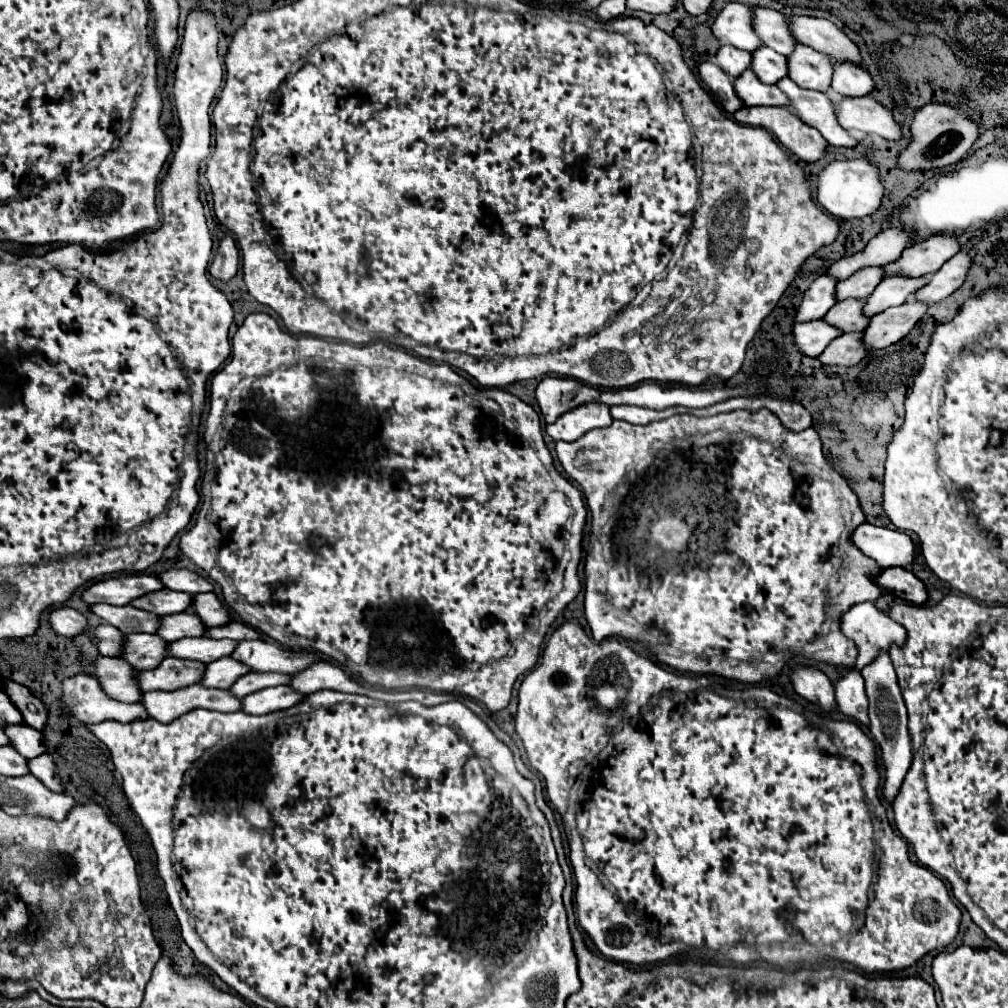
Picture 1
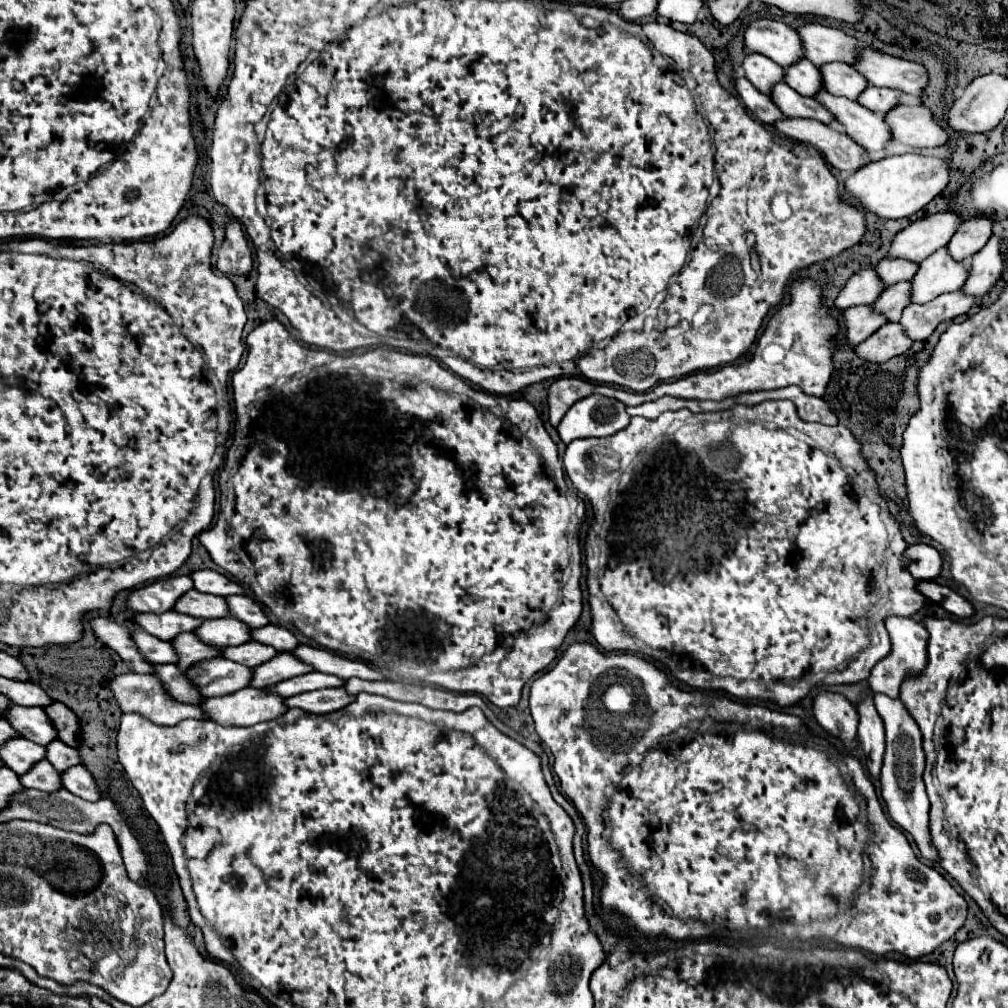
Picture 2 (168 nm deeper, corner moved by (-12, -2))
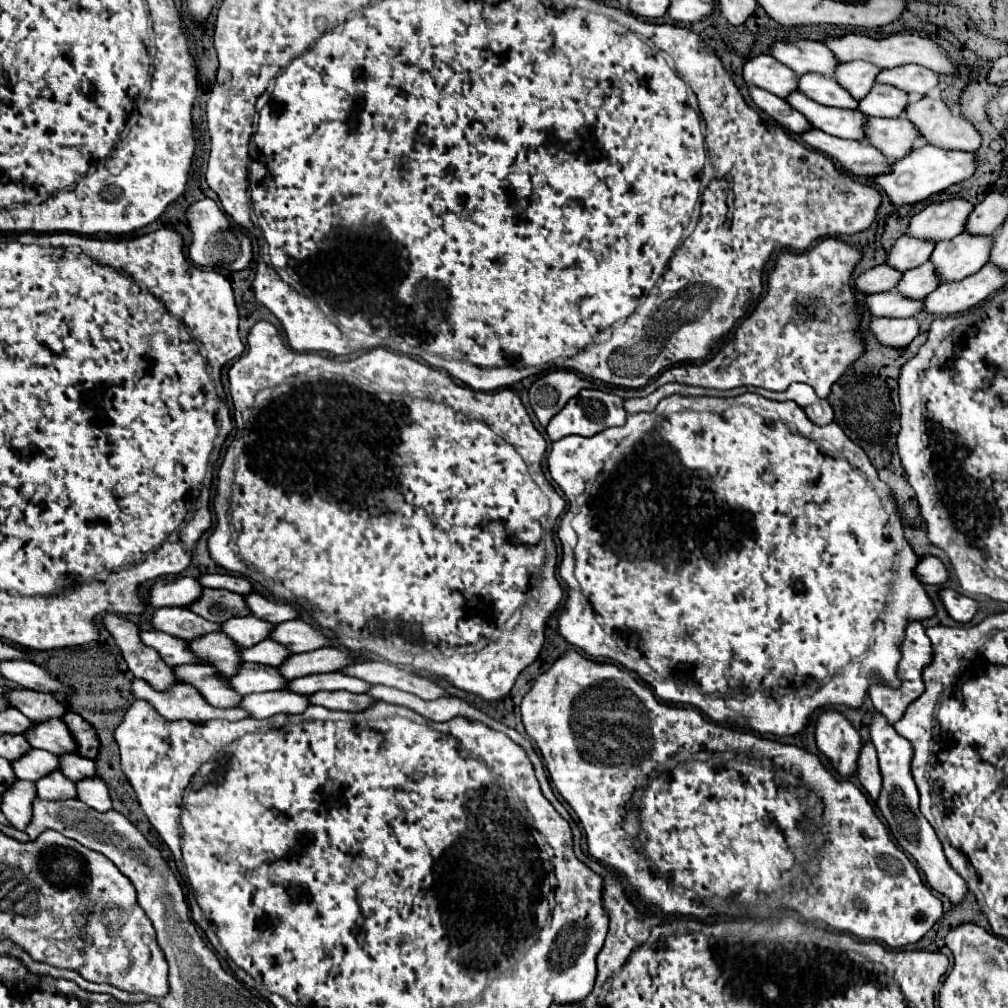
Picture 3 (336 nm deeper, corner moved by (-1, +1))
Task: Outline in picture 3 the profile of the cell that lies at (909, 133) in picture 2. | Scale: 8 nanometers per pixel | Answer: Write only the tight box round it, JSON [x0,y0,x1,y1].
[904,97,982,151]

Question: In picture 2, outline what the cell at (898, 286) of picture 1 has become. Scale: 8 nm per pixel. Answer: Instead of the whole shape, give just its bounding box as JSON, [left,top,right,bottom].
[911,248,965,304]

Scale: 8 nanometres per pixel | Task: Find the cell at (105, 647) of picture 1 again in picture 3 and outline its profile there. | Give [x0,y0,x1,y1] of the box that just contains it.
[140,631,206,667]

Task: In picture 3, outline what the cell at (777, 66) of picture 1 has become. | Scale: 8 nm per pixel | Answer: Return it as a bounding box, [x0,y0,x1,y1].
[800,75,858,109]

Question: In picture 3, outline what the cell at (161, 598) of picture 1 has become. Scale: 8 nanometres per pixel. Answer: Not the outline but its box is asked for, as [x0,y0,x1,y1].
[190,589,250,623]

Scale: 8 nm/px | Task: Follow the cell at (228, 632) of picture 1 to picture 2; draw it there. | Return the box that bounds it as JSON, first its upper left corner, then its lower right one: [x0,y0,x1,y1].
[251,624,299,652]

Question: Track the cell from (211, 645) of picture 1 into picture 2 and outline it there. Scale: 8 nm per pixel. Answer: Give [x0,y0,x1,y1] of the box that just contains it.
[221,640,277,666]

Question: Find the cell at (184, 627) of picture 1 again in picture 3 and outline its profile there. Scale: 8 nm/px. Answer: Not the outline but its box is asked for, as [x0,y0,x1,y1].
[222,615,276,647]

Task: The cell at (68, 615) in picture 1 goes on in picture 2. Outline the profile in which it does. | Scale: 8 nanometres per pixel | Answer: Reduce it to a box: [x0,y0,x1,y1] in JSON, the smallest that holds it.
[91,616,153,674]

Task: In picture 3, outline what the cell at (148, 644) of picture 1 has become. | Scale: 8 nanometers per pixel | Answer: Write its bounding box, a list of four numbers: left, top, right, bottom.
[190,633,242,677]

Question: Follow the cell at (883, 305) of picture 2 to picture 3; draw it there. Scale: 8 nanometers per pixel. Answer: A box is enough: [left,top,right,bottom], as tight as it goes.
[898,261,940,299]

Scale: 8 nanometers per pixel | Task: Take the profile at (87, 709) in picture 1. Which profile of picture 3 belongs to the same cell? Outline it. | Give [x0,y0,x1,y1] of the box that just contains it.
[132,679,250,723]

